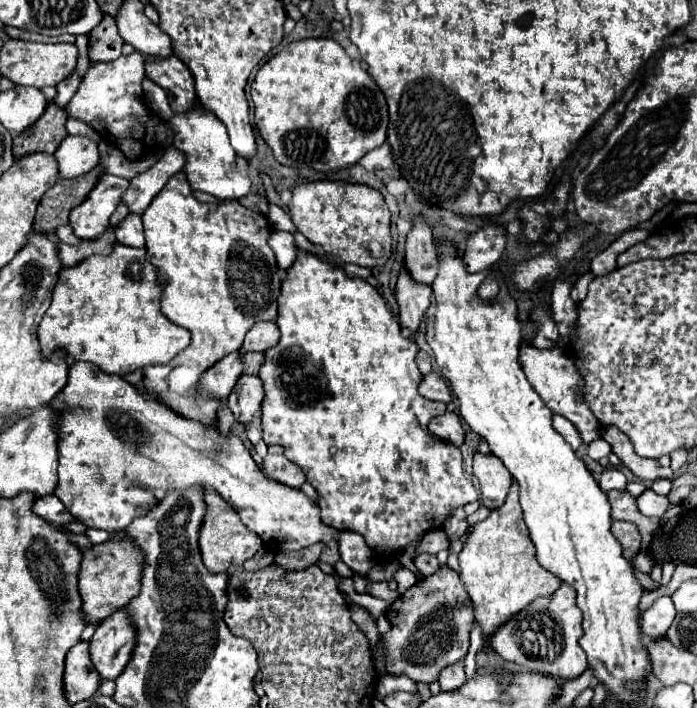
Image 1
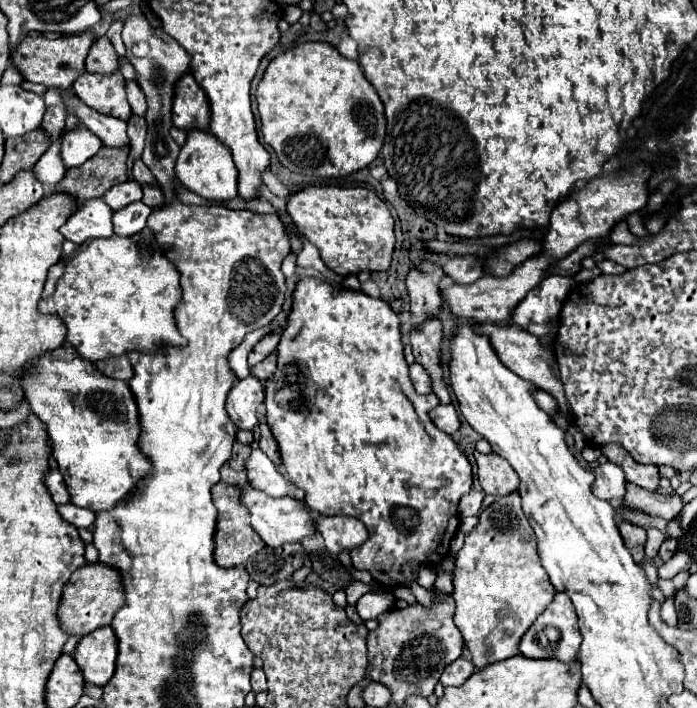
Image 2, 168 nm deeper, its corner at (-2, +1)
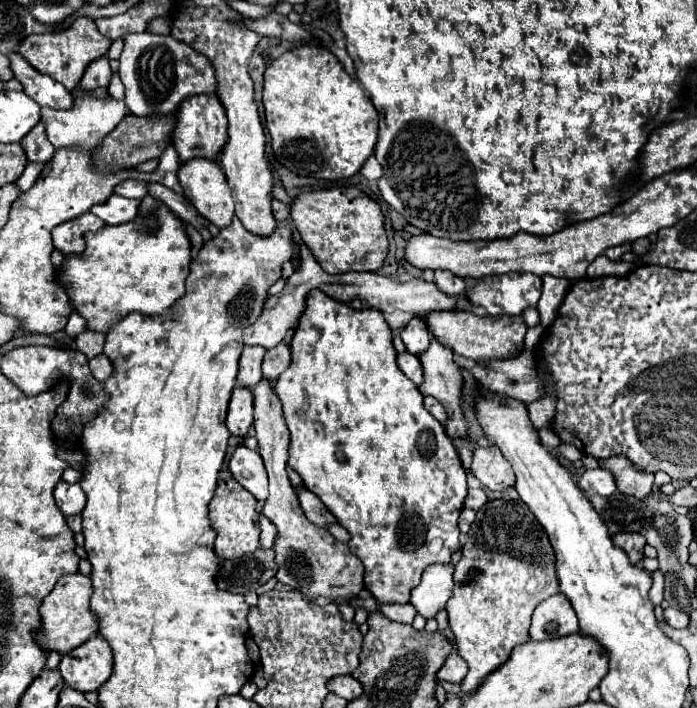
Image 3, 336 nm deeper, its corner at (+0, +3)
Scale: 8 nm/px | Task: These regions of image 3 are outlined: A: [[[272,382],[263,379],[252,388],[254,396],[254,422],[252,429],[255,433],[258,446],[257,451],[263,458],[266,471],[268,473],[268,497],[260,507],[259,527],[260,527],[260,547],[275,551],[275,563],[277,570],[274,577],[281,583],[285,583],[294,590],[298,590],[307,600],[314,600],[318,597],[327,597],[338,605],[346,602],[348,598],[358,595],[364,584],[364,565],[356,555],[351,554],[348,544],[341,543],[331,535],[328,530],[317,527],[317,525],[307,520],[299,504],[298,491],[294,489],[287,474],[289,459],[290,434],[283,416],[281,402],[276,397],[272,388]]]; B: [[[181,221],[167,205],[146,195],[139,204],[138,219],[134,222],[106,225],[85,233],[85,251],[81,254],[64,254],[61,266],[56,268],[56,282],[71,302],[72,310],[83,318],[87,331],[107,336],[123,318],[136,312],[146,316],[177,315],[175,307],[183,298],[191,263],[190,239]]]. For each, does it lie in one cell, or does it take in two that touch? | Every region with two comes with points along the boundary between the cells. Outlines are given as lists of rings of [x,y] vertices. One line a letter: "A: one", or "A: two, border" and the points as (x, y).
A: two, border (260, 510), (277, 529), (278, 534), (273, 547)
B: one

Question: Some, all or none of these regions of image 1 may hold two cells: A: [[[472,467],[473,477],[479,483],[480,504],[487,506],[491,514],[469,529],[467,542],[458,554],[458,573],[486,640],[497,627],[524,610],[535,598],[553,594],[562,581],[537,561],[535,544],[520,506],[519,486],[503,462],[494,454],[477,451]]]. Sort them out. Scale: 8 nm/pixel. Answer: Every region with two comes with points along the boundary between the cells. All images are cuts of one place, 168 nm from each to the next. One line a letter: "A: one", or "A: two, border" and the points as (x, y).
A: two, border (513, 480), (510, 483), (503, 503), (491, 510)

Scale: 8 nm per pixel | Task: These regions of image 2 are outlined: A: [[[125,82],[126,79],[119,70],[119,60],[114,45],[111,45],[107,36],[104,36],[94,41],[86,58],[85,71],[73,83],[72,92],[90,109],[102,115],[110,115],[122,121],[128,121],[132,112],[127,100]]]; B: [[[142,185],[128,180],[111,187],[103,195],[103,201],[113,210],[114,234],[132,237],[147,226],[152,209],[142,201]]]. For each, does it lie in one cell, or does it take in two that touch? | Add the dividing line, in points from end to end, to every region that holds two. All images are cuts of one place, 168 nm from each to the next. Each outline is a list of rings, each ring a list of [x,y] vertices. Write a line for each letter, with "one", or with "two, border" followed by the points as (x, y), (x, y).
A: two, border (118, 70), (111, 73), (85, 71)
B: two, border (141, 200), (134, 200), (122, 208), (113, 210)

